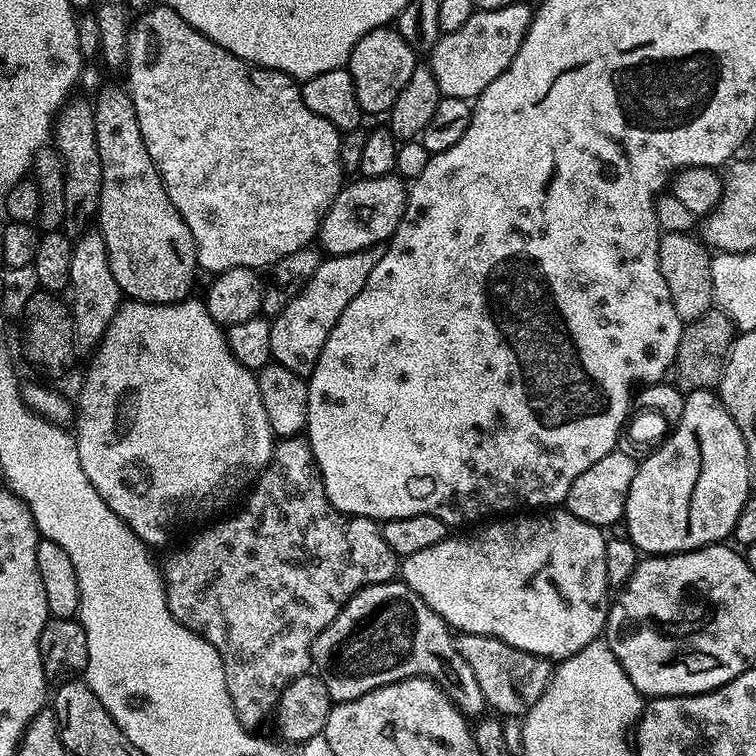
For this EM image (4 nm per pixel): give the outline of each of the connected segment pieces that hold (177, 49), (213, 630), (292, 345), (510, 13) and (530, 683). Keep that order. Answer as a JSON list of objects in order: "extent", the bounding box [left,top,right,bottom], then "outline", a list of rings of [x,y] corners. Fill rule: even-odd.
[{"extent":[126,2,342,274],"outline":[[[162,2],[141,11],[135,18],[128,34],[126,65],[128,64],[128,81],[126,87],[134,102],[134,114],[138,114],[138,130],[142,130],[142,142],[146,142],[146,150],[166,186],[166,194],[170,194],[170,202],[182,214],[186,226],[190,226],[190,234],[194,234],[196,243],[196,262],[201,269],[211,274],[219,274],[231,268],[267,269],[277,264],[286,254],[294,254],[294,250],[309,247],[317,239],[320,224],[324,215],[330,210],[334,198],[342,187],[342,169],[340,166],[340,137],[339,128],[335,128],[326,118],[318,118],[302,102],[300,84],[291,76],[275,72],[269,68],[260,68],[257,64],[248,64],[242,58],[230,54],[218,42],[211,40],[206,34],[194,30],[172,8],[167,8]]]},{"extent":[162,438,398,730],"outline":[[[284,438],[284,439],[281,439],[281,440],[280,440],[280,441],[279,441],[279,443],[277,443],[277,444],[276,444],[276,445],[275,445],[275,447],[273,447],[273,450],[272,450],[272,461],[270,461],[270,463],[269,463],[269,464],[268,464],[268,465],[267,465],[267,466],[266,466],[266,467],[264,467],[264,470],[263,470],[263,472],[261,472],[261,473],[260,473],[260,475],[259,475],[259,476],[257,476],[257,477],[256,477],[256,479],[255,479],[255,481],[254,481],[254,483],[253,483],[253,484],[252,484],[252,485],[251,485],[251,488],[250,488],[250,491],[249,491],[249,492],[248,492],[248,493],[247,493],[247,496],[248,496],[248,501],[246,501],[246,502],[245,502],[245,504],[244,504],[244,509],[242,509],[242,510],[241,510],[241,512],[236,512],[236,513],[234,513],[234,514],[233,514],[233,516],[228,516],[228,515],[225,515],[225,516],[224,516],[224,517],[223,517],[223,518],[220,518],[220,519],[224,519],[224,518],[225,518],[225,520],[220,520],[220,519],[217,519],[217,520],[216,520],[216,521],[215,521],[215,522],[212,522],[212,523],[216,523],[216,522],[217,522],[217,524],[212,524],[212,525],[210,525],[210,526],[209,526],[209,528],[204,528],[204,529],[202,529],[202,530],[201,530],[201,532],[200,532],[200,533],[198,533],[198,534],[197,534],[197,536],[196,536],[196,537],[194,537],[194,538],[193,538],[193,540],[192,540],[192,541],[190,541],[190,542],[189,542],[189,544],[188,544],[188,545],[186,545],[186,546],[185,546],[185,548],[180,548],[180,549],[178,549],[178,550],[177,550],[177,552],[176,552],[176,553],[174,553],[174,554],[173,554],[173,556],[172,556],[172,557],[170,557],[170,558],[169,558],[169,560],[168,560],[168,561],[166,561],[166,562],[165,562],[165,564],[162,564],[162,575],[163,575],[163,577],[164,577],[164,593],[165,593],[165,594],[166,594],[166,602],[167,602],[167,603],[168,603],[168,605],[169,605],[169,606],[170,606],[170,614],[174,614],[174,618],[175,618],[175,619],[176,619],[176,620],[177,620],[177,621],[178,621],[178,622],[182,622],[182,626],[186,626],[186,627],[187,627],[187,628],[188,628],[188,629],[190,629],[190,631],[191,631],[191,632],[197,632],[197,634],[199,634],[199,636],[201,636],[201,637],[202,637],[202,638],[206,638],[206,642],[210,642],[210,646],[214,646],[214,650],[218,650],[218,654],[219,654],[219,655],[220,655],[220,657],[221,657],[221,658],[222,658],[222,662],[223,662],[223,663],[224,663],[224,673],[225,673],[225,674],[226,674],[226,690],[230,690],[230,702],[234,702],[234,714],[238,714],[238,722],[239,722],[239,723],[240,723],[240,724],[241,724],[241,726],[243,726],[243,728],[247,728],[247,729],[249,729],[249,730],[256,730],[256,729],[259,729],[259,728],[256,728],[256,727],[258,727],[258,726],[259,726],[259,724],[260,724],[260,723],[262,723],[262,722],[263,722],[263,720],[264,720],[264,719],[266,719],[266,718],[267,718],[267,716],[268,716],[268,715],[270,715],[270,714],[271,714],[271,712],[272,712],[272,715],[273,715],[273,713],[275,713],[275,712],[276,712],[276,711],[277,711],[277,708],[278,708],[278,705],[279,705],[279,702],[280,702],[280,696],[281,696],[281,694],[283,694],[283,692],[284,692],[284,690],[285,690],[285,688],[287,688],[287,687],[288,687],[288,684],[289,684],[289,683],[290,683],[290,682],[294,682],[294,678],[298,678],[298,677],[299,677],[299,676],[306,676],[306,675],[309,675],[309,672],[310,672],[310,669],[311,669],[311,668],[312,668],[312,667],[313,667],[313,664],[314,664],[314,661],[313,661],[313,659],[312,659],[312,648],[313,648],[313,647],[314,647],[314,646],[315,646],[315,644],[316,644],[316,639],[317,639],[317,638],[318,638],[318,634],[322,634],[322,630],[326,630],[326,626],[330,626],[330,622],[334,622],[334,618],[338,618],[338,614],[339,614],[339,613],[340,613],[340,611],[342,611],[342,609],[344,609],[344,603],[345,603],[345,602],[346,602],[346,601],[348,601],[348,599],[349,599],[349,598],[351,598],[351,597],[352,597],[352,596],[353,596],[353,594],[354,594],[354,593],[356,593],[356,592],[357,592],[357,591],[358,591],[358,590],[362,590],[362,589],[363,589],[363,588],[365,588],[365,587],[366,587],[366,586],[374,586],[374,585],[375,585],[375,584],[381,584],[381,583],[382,583],[382,582],[386,582],[386,581],[387,581],[387,580],[395,580],[395,579],[397,579],[397,576],[398,576],[398,557],[396,557],[396,555],[395,555],[395,554],[394,554],[394,550],[390,550],[390,546],[386,546],[386,538],[382,538],[382,527],[381,527],[381,525],[380,525],[380,524],[379,524],[379,523],[377,523],[377,521],[375,521],[375,520],[371,520],[371,519],[370,519],[370,518],[366,518],[366,517],[365,517],[365,516],[347,516],[347,514],[345,514],[345,513],[344,513],[344,512],[340,512],[340,511],[339,511],[339,510],[338,510],[338,509],[336,509],[336,507],[334,507],[334,505],[332,505],[332,503],[331,503],[331,502],[330,502],[330,498],[326,498],[326,490],[325,490],[325,489],[324,489],[324,483],[323,483],[323,482],[322,482],[322,478],[321,478],[321,477],[320,477],[320,467],[319,467],[319,466],[317,466],[317,465],[316,465],[316,459],[315,459],[315,458],[314,458],[314,454],[313,454],[313,453],[312,453],[312,448],[311,448],[311,446],[309,446],[309,444],[308,444],[308,442],[307,442],[307,439],[304,439],[304,438]]]},{"extent":[270,246,384,376],"outline":[[[377,246],[345,256],[328,256],[322,261],[310,279],[305,280],[304,287],[271,321],[270,354],[273,361],[286,366],[286,370],[294,370],[299,376],[311,376],[318,354],[322,354],[322,346],[326,346],[326,338],[330,338],[330,330],[334,330],[338,318],[342,318],[342,310],[358,298],[358,290],[366,286],[366,278],[370,278],[383,253],[384,248]]]},{"extent":[430,2,533,102],"outline":[[[520,2],[501,8],[473,11],[470,22],[458,30],[441,35],[440,41],[430,53],[430,67],[440,87],[441,97],[453,96],[472,102],[480,96],[514,62],[514,54],[526,38],[526,30],[532,21],[533,9]]]},{"extent":[455,632,553,717],"outline":[[[469,632],[455,637],[456,649],[462,658],[466,658],[466,666],[474,670],[474,678],[478,678],[478,686],[482,686],[485,705],[492,708],[501,717],[523,717],[532,709],[534,702],[542,698],[546,686],[552,677],[553,661],[530,654],[526,650],[518,650],[506,642],[493,636],[470,634]]]}]

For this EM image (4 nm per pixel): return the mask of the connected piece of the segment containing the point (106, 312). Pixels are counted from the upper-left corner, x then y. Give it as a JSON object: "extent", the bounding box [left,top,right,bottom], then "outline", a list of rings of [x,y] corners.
{"extent":[70,230,122,354],"outline":[[[99,230],[83,232],[72,245],[72,257],[70,258],[70,311],[72,325],[76,331],[76,351],[80,354],[88,354],[99,344],[100,339],[106,334],[114,314],[119,310],[122,303],[122,293],[118,282],[114,282],[114,273],[110,271],[110,258],[106,254],[106,242]]]}

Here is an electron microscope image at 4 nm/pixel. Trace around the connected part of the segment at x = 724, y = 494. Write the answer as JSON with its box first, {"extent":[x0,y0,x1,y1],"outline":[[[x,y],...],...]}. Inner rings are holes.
{"extent":[623,391,753,556],"outline":[[[715,391],[687,393],[682,418],[676,427],[668,433],[663,444],[651,449],[645,456],[648,457],[636,465],[630,494],[626,494],[623,518],[629,527],[629,540],[637,550],[653,556],[671,556],[673,552],[689,552],[707,544],[719,544],[735,533],[738,514],[742,514],[742,506],[750,498],[748,483],[752,480],[753,469],[748,462],[742,430],[738,430],[734,418],[730,418]]]}

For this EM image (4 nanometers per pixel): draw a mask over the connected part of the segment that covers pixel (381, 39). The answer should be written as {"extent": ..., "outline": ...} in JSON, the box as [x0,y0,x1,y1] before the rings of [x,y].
{"extent":[346,26,418,114],"outline":[[[385,26],[370,30],[370,34],[360,39],[358,46],[354,46],[346,67],[354,78],[354,94],[358,94],[361,113],[386,114],[394,106],[394,98],[398,98],[402,86],[410,82],[410,74],[414,74],[418,67],[418,54],[395,27]]]}

